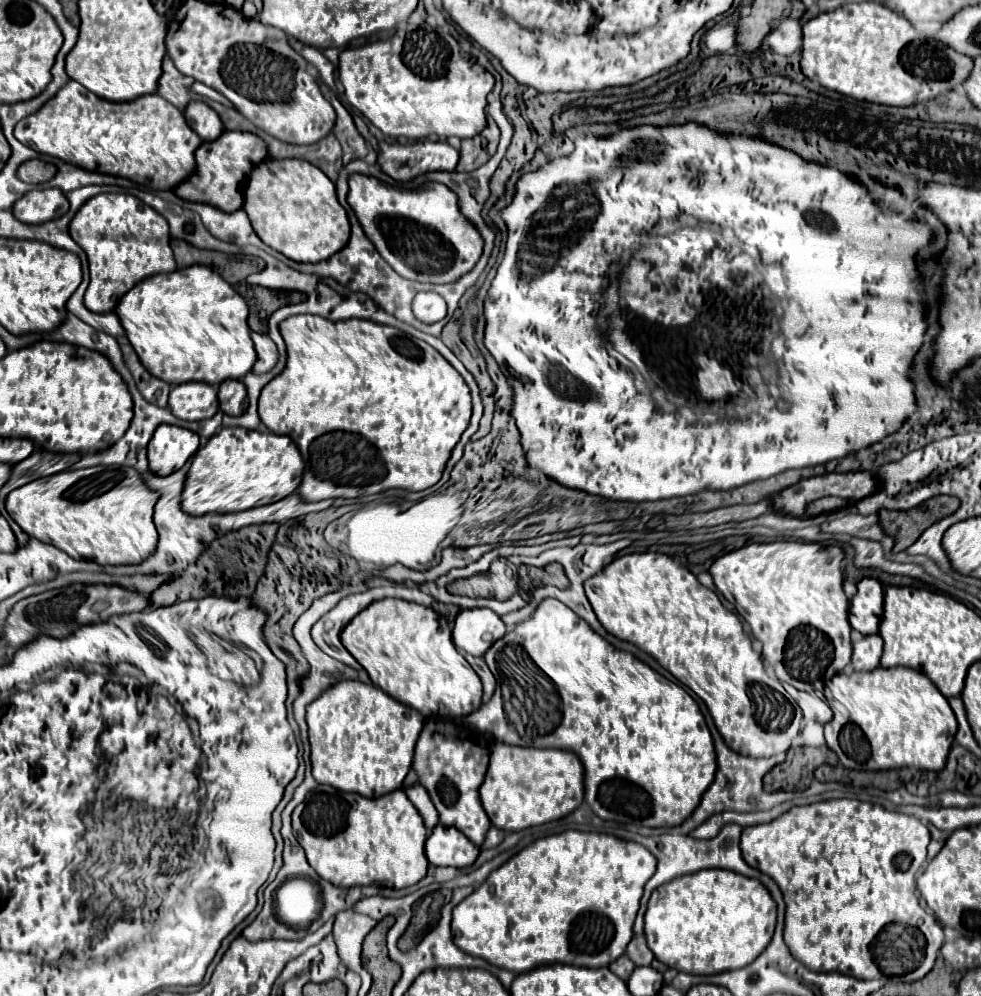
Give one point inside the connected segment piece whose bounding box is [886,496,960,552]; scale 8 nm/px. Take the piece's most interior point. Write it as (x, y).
(905, 527)

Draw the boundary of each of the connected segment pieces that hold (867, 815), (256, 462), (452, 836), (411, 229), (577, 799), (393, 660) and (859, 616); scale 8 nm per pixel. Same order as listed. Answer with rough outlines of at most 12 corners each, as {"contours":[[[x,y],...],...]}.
{"contours":[[[844,798],[748,826],[808,970],[870,980],[886,924],[944,942],[920,908],[930,832]],[[222,428],[192,458],[190,516],[290,496],[304,466],[288,436]],[[438,824],[426,840],[434,866],[474,864],[476,848],[460,830]],[[352,174],[348,204],[402,276],[450,284],[484,240],[448,186]],[[496,742],[480,798],[506,832],[584,802],[568,750]],[[372,602],[342,630],[370,680],[426,718],[468,716],[480,678],[448,620]],[[864,578],[852,598],[850,624],[878,634],[884,612],[884,586]]]}

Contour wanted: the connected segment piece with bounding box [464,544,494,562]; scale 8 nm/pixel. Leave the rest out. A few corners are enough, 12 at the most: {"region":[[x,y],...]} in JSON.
{"region":[[482,544],[464,550],[464,560],[474,562],[482,554],[494,548],[492,544]]}

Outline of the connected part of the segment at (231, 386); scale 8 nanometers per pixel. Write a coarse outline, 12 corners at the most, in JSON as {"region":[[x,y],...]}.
{"region":[[242,380],[218,386],[220,410],[240,416],[246,406]]}

